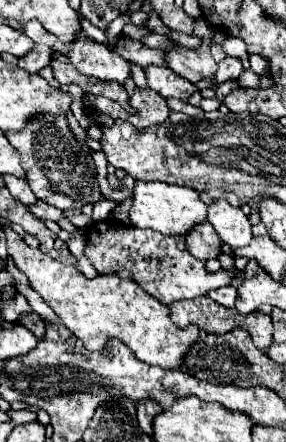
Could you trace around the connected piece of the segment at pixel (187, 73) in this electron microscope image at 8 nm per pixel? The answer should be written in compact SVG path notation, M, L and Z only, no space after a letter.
M202 16L194 20L194 36L202 40L198 48L188 50L178 44L172 50L164 50L166 66L190 82L212 78L216 74L216 62L210 54L210 26Z

